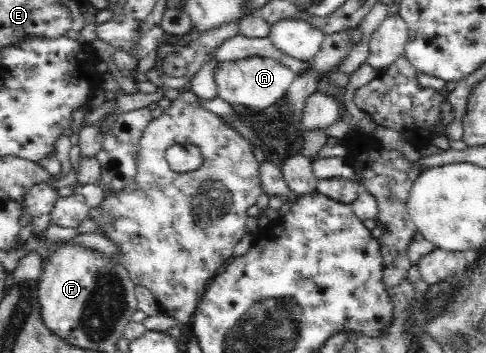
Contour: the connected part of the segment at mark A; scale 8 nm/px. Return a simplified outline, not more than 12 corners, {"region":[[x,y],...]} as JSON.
{"region":[[276,58],[218,62],[217,98],[269,107],[296,74]]}

